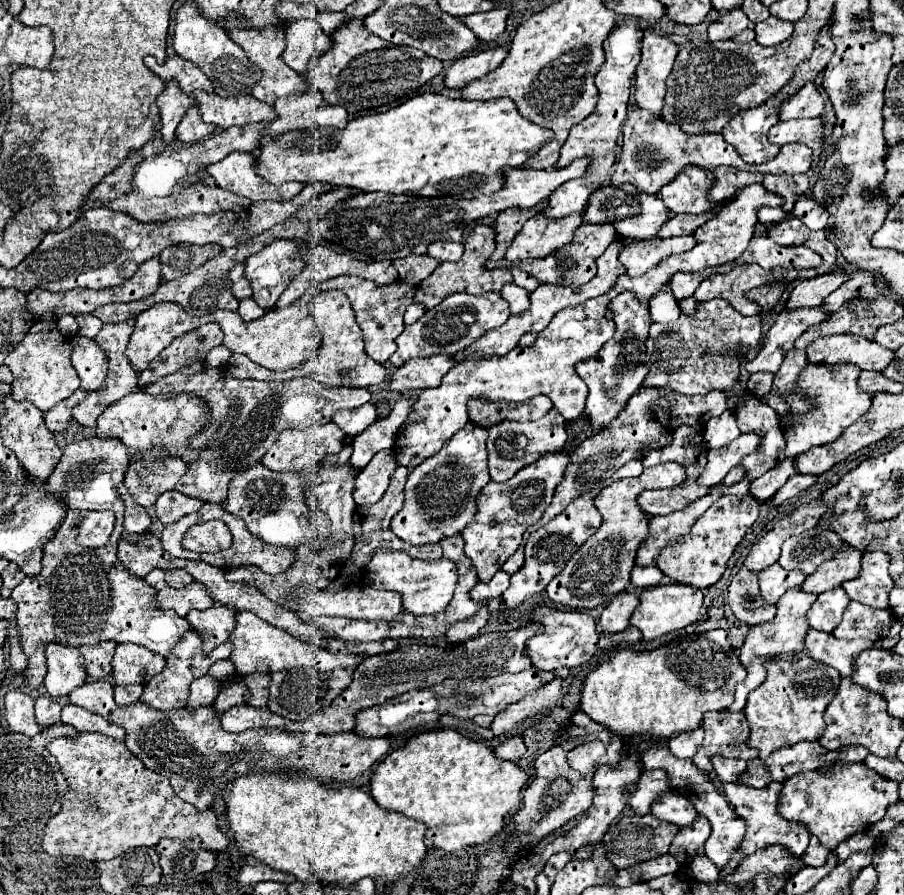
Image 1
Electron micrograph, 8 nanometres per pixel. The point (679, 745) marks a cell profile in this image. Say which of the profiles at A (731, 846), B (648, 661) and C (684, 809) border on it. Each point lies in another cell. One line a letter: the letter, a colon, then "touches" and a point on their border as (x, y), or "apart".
A: touches (675, 755)
B: touches (683, 732)
C: apart

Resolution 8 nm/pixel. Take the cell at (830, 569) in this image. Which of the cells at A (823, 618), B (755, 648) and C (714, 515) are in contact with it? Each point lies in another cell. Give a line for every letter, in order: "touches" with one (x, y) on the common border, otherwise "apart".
A: touches (829, 590)
B: touches (807, 592)
C: apart

